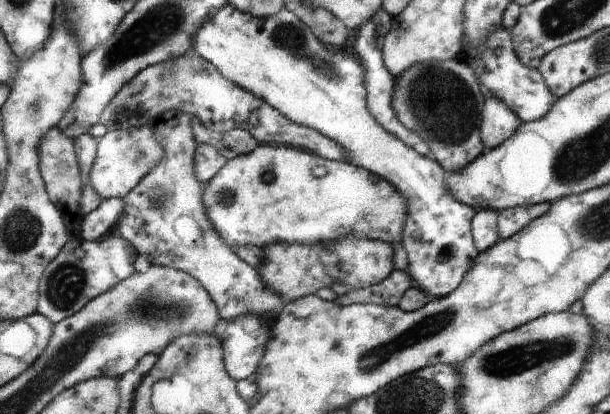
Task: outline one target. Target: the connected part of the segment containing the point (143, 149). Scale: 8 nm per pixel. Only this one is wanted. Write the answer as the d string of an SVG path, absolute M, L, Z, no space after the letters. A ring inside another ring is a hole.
M151 124L136 126L126 131L123 129L108 130L100 140L99 156L92 174L92 183L104 199L122 199L154 168L165 159L165 150Z

